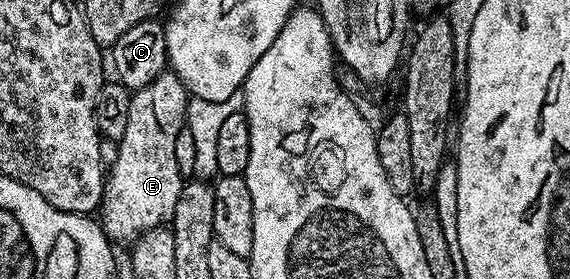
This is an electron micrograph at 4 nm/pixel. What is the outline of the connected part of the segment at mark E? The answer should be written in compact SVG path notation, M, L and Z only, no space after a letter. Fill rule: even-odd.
M170 70L132 95L129 126L118 141L117 162L105 176L101 227L108 240L134 242L170 221L185 183L177 166L177 134L185 127L188 101L182 78Z

